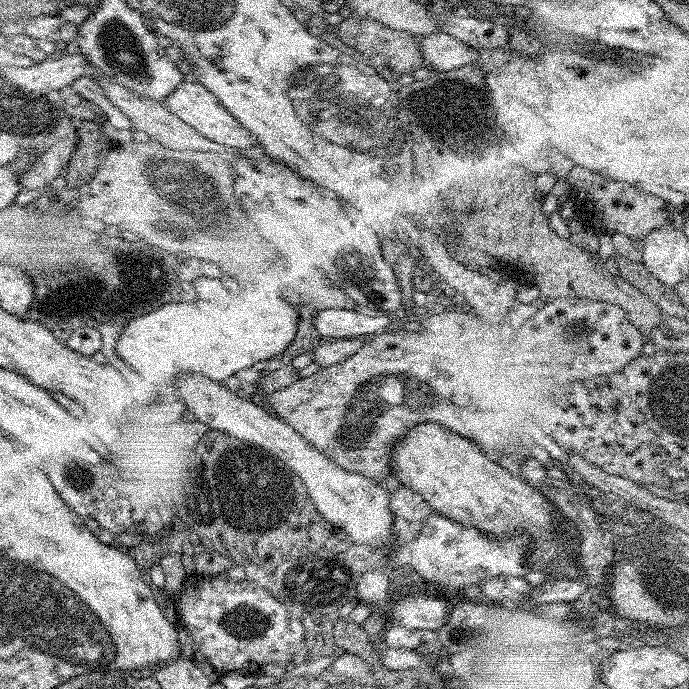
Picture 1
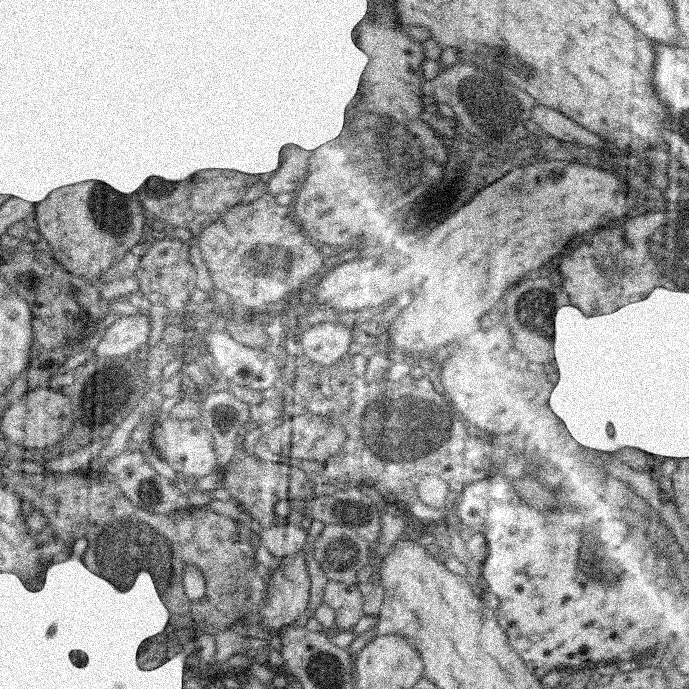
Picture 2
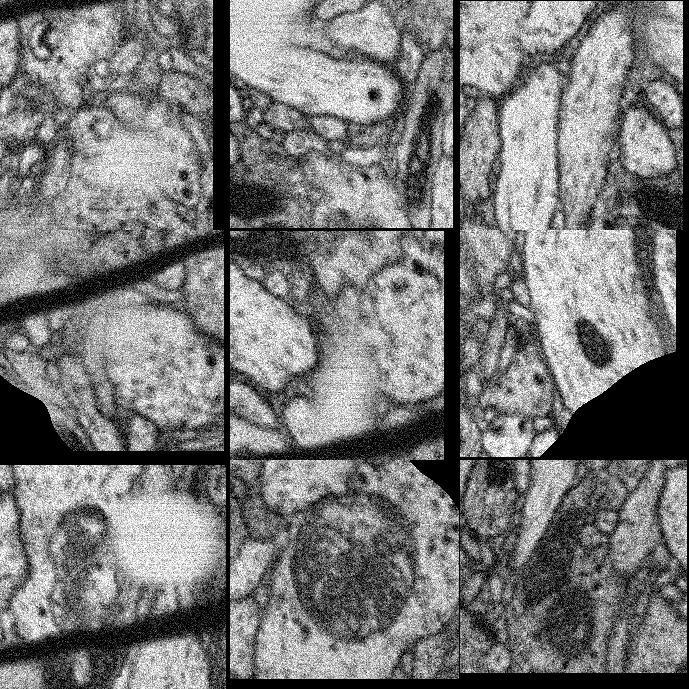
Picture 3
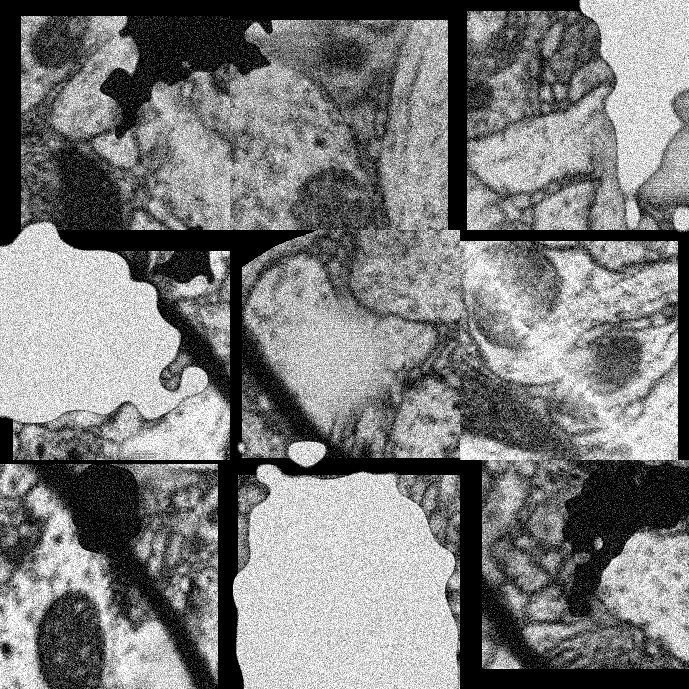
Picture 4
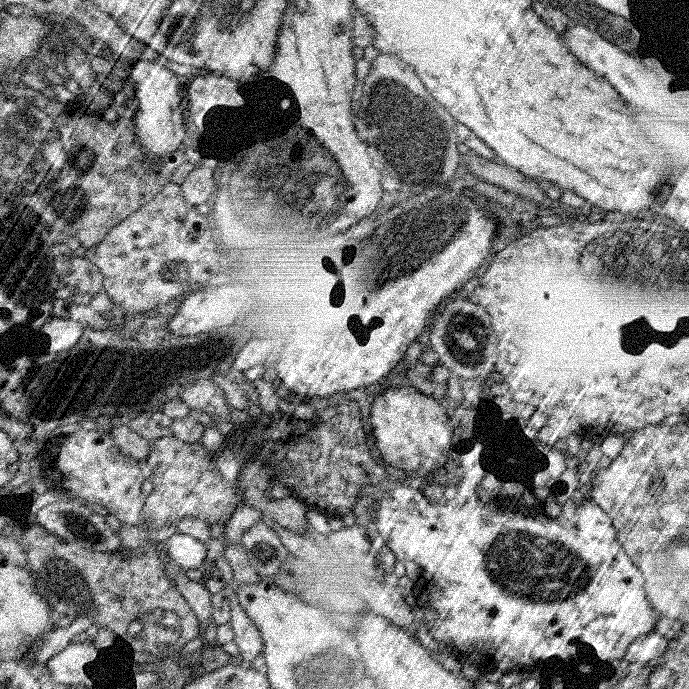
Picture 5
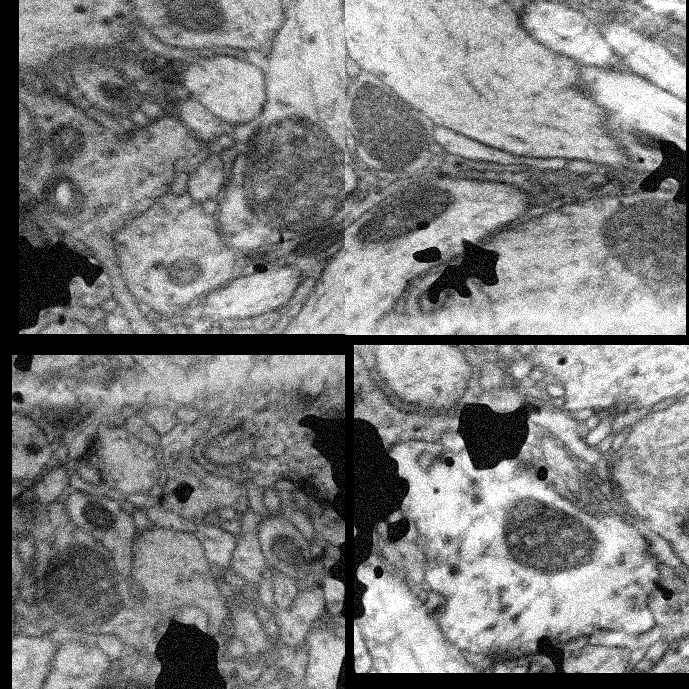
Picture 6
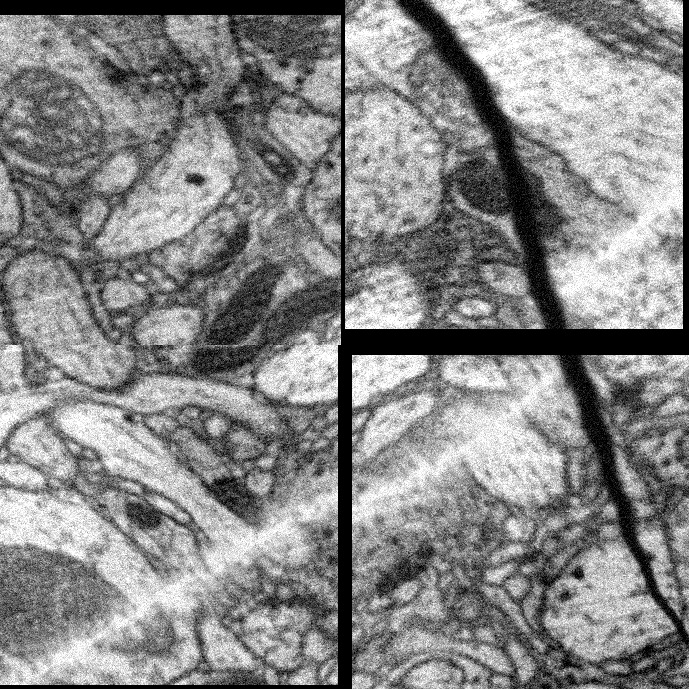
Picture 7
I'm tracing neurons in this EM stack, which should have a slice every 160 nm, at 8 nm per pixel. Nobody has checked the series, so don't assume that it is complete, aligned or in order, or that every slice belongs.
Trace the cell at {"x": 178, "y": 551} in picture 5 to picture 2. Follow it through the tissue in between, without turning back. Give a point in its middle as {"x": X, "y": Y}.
{"x": 282, "y": 542}

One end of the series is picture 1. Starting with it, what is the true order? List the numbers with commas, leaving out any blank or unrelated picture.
1, 3, 7, 4, 5, 6, 2

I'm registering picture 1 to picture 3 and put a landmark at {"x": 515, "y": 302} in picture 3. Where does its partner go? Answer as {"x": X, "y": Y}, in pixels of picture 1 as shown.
{"x": 570, "y": 186}

